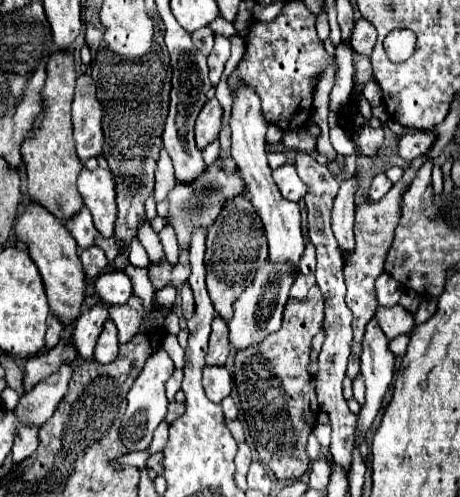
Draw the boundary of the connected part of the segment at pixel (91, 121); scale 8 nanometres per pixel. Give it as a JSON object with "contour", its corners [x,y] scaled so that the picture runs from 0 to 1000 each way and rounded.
{"contour":[[[189,149],[167,157],[163,201],[157,205],[157,249],[172,322],[185,326],[220,310],[224,302],[220,213],[207,197],[207,169]]]}

